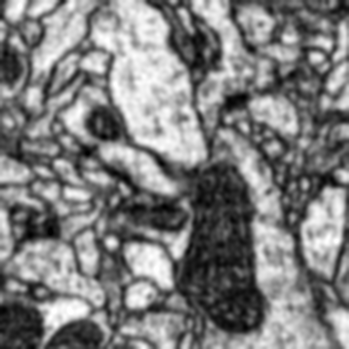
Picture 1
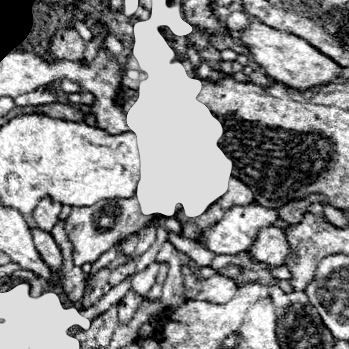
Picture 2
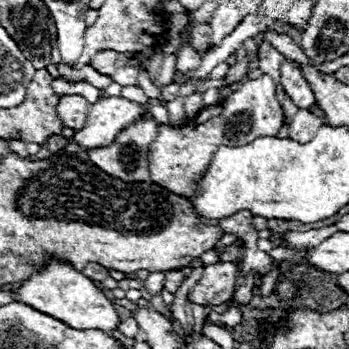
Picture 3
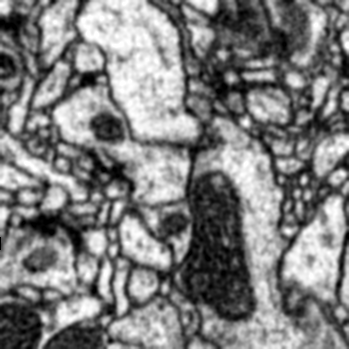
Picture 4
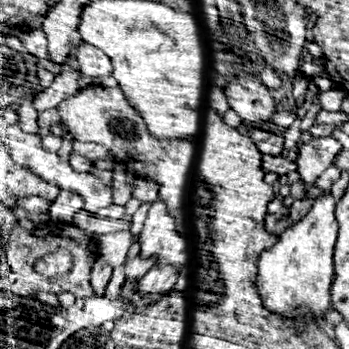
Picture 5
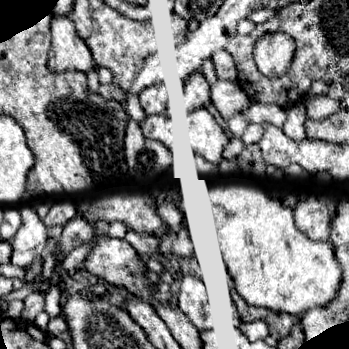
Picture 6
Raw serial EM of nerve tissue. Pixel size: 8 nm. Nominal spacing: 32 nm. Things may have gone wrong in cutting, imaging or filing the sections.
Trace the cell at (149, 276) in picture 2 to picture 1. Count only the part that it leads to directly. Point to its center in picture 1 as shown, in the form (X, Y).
(76, 195)

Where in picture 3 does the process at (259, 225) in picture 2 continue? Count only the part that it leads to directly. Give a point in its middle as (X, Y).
(106, 117)

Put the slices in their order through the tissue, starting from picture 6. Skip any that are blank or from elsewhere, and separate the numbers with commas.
6, 5, 4, 3, 2, 1

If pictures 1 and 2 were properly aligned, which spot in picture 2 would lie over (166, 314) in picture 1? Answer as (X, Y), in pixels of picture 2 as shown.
(301, 228)

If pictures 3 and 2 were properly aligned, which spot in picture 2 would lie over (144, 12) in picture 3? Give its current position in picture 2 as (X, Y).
(172, 340)

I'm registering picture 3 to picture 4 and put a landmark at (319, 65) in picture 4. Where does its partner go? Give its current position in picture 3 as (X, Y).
(239, 340)

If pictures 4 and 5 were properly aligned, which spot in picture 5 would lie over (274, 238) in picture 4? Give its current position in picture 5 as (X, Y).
(256, 233)

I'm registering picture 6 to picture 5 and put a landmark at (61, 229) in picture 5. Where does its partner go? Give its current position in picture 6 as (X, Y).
(286, 97)

